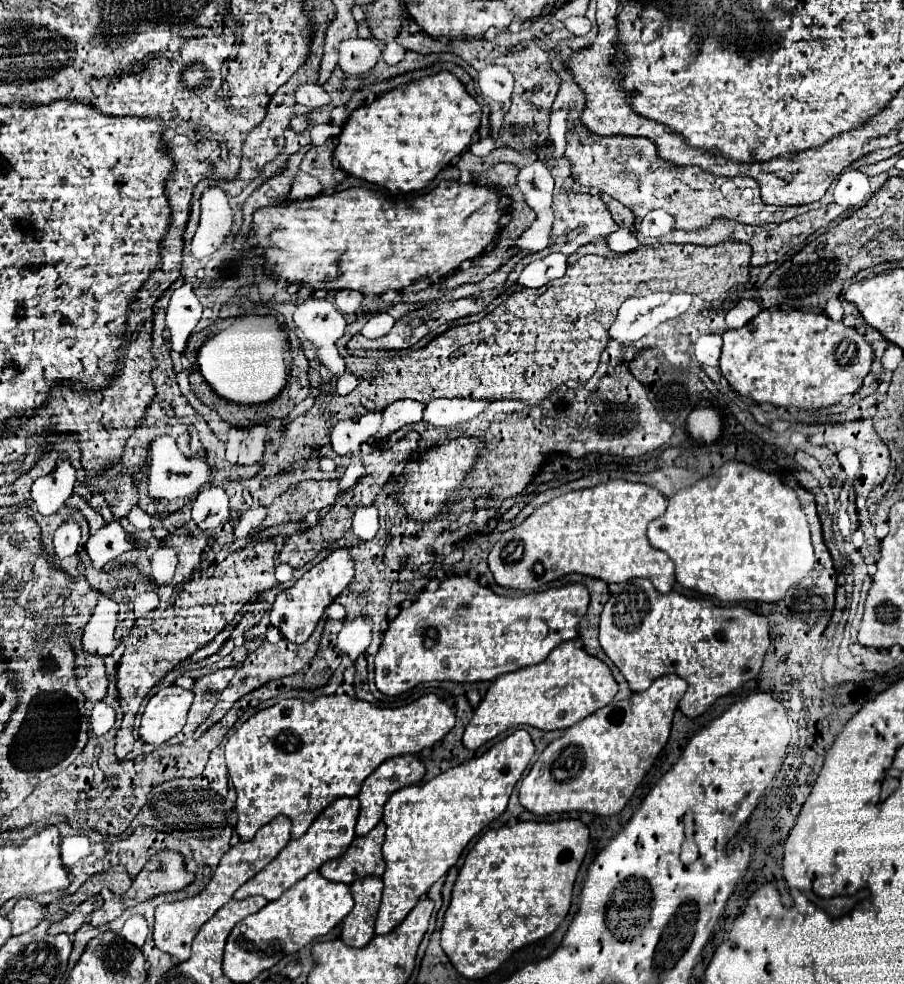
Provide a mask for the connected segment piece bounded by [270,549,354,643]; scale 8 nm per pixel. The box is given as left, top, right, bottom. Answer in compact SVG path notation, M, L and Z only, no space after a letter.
M346 549L330 551L330 555L314 565L302 579L298 579L290 589L282 591L270 611L270 623L292 643L306 643L314 627L324 615L324 609L352 583L354 579L354 559Z

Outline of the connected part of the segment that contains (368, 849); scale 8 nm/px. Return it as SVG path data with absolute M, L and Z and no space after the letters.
M380 821L368 835L354 837L348 851L320 867L320 873L328 881L336 883L354 883L360 877L376 875L382 877L384 873L384 857L382 857L382 843L384 843L386 825Z

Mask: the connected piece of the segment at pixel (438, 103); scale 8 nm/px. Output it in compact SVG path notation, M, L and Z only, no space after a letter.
M448 71L424 77L380 95L372 105L356 109L346 121L334 151L340 167L394 195L424 189L460 155L480 127L482 109L464 85Z

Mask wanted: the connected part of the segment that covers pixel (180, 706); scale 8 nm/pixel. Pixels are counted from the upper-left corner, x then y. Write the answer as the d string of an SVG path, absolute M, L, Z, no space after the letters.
M178 685L160 689L146 705L140 725L140 739L158 747L178 735L186 723L192 699L194 693Z

